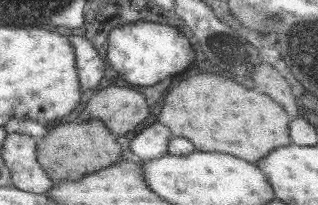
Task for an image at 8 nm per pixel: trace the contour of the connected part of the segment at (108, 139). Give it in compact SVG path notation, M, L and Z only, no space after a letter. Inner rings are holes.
M77 119L61 125L54 123L50 125L50 131L43 138L43 142L38 144L38 161L53 181L77 182L83 176L89 176L119 162L123 148L119 146L117 138L118 135L107 129L98 119L87 122Z

